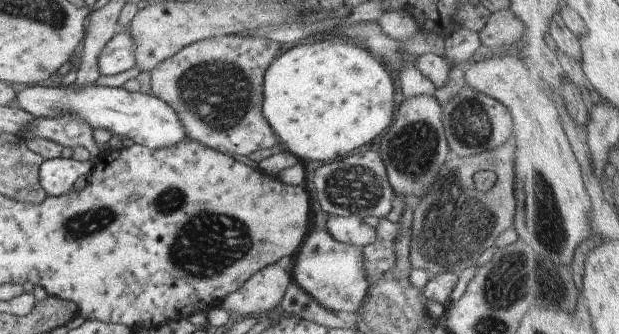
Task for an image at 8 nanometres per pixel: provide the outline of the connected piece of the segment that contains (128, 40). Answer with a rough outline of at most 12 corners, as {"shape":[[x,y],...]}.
{"shape":[[117,31],[97,57],[100,75],[118,75],[135,62],[133,37]]}

